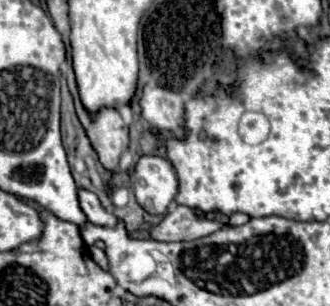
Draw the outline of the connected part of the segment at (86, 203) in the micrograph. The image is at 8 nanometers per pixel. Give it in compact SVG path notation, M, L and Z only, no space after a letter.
M79 189L79 205L83 209L83 213L87 215L87 219L95 225L109 225L113 227L117 223L117 217L107 213L99 201L99 197L93 193L93 191L87 191L87 189Z

